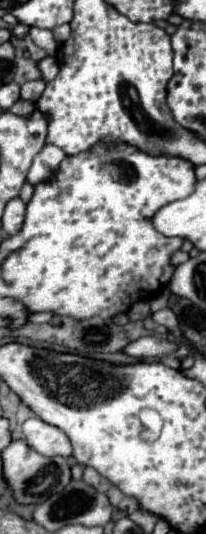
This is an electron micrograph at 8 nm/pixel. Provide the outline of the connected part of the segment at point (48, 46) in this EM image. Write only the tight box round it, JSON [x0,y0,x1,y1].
[30,28,58,56]

